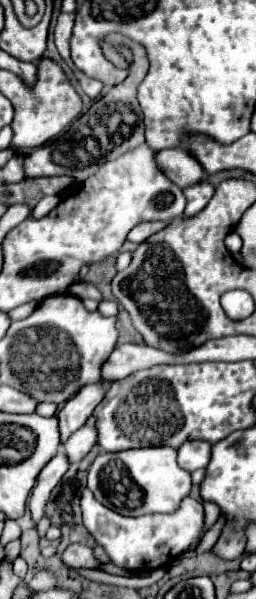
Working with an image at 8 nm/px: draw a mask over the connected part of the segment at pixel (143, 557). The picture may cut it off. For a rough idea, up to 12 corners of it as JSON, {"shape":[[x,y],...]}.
{"shape":[[88,489],[86,529],[132,573],[168,567],[204,533],[204,505],[124,517]]}

